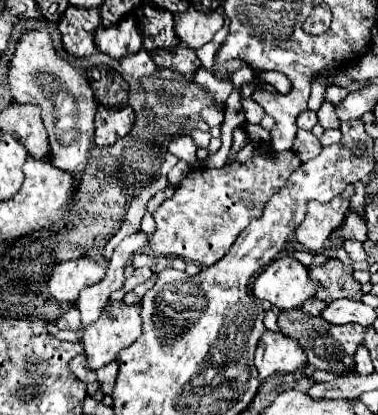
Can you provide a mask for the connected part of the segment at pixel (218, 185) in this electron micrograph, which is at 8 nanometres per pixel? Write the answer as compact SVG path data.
M255 151L253 159L245 163L229 163L221 169L193 169L181 185L175 189L175 195L171 199L165 199L157 211L153 213L155 217L155 231L149 237L149 249L155 255L175 255L181 257L187 263L199 263L203 267L209 267L217 263L235 243L239 233L247 229L251 217L259 217L265 201L269 199L271 193L275 193L279 187L285 185L287 177L301 165L299 157L293 151L285 153L271 153L271 157L261 155Z

